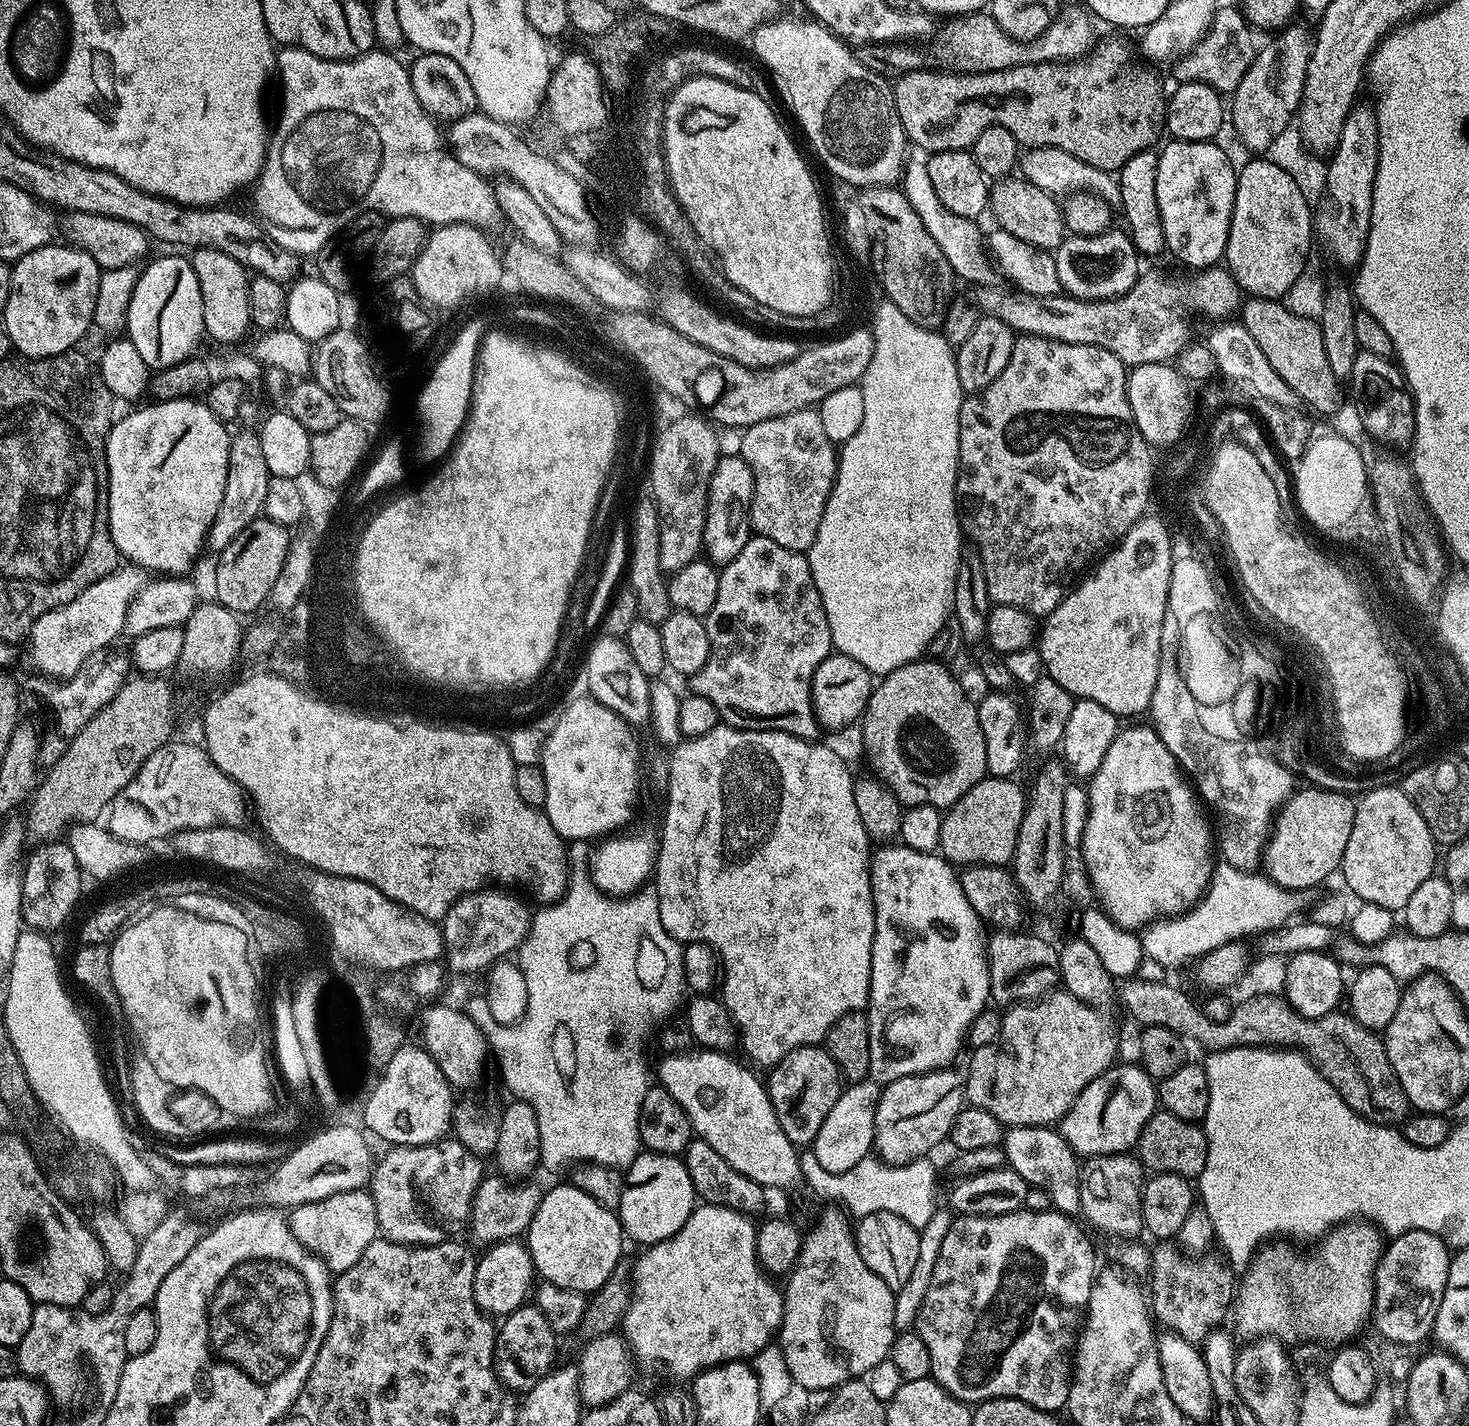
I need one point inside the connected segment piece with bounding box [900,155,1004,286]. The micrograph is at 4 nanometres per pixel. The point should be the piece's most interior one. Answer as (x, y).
(960, 239)

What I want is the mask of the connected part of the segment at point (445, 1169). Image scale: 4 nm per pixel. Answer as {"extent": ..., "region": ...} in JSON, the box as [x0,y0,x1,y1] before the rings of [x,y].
{"extent":[370,1138,486,1246],"region":[[[445,1138],[434,1144],[402,1144],[387,1150],[389,1152],[381,1160],[379,1157],[375,1161],[370,1181],[379,1235],[383,1239],[393,1240],[395,1244],[409,1246],[441,1244],[443,1240],[455,1237],[455,1232],[464,1223],[469,1223],[474,1196],[486,1176],[485,1161],[466,1150],[466,1146],[462,1146],[455,1138]]]}

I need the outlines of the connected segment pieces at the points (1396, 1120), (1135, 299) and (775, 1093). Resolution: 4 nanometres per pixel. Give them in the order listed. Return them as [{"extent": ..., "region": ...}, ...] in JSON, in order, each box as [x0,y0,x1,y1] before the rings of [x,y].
[{"extent":[1118,978,1410,1126],"region":[[[1128,978],[1121,983],[1124,984],[1121,988],[1119,985],[1118,1000],[1137,1020],[1137,1025],[1146,1028],[1164,1026],[1185,1042],[1193,1040],[1208,1054],[1227,1048],[1275,1048],[1302,1052],[1322,1074],[1322,1078],[1326,1078],[1326,1082],[1342,1094],[1346,1106],[1353,1108],[1364,1119],[1389,1126],[1403,1125],[1408,1119],[1410,1105],[1394,1074],[1394,1066],[1390,1066],[1383,1039],[1360,1025],[1351,1014],[1337,1010],[1322,1018],[1307,1020],[1290,1007],[1283,995],[1259,994],[1233,1003],[1232,1013],[1226,1022],[1212,1022],[1206,1018],[1199,1003],[1195,1004],[1182,989],[1170,983]]]},{"extent":[994,266,1242,366],"region":[[[1213,266],[1203,270],[1192,270],[1188,276],[1167,276],[1164,272],[1148,272],[1141,271],[1140,277],[1134,282],[1134,286],[1126,294],[1115,296],[1113,300],[1080,300],[1076,296],[1061,294],[1058,296],[1031,296],[1019,290],[1009,290],[994,308],[994,314],[1002,322],[1006,322],[1012,328],[1013,333],[1023,334],[1026,336],[1041,336],[1042,338],[1050,338],[1058,342],[1070,342],[1071,344],[1089,344],[1090,346],[1102,346],[1102,350],[1110,350],[1110,354],[1114,354],[1126,366],[1135,366],[1138,364],[1162,364],[1172,362],[1177,359],[1180,352],[1190,343],[1188,337],[1188,324],[1184,320],[1192,320],[1195,316],[1201,316],[1204,320],[1214,320],[1213,322],[1224,322],[1229,318],[1235,317],[1242,308],[1242,293],[1240,287],[1237,286],[1236,280],[1232,277],[1231,272],[1224,266]]]},{"extent":[766,1044,842,1145],"region":[[[820,1044],[798,1046],[772,1065],[766,1076],[768,1097],[774,1106],[778,1126],[782,1126],[792,1144],[811,1145],[818,1130],[822,1130],[822,1122],[826,1122],[826,1114],[830,1114],[830,1110],[834,1110],[834,1102],[838,1102],[842,1091],[840,1080],[842,1073],[839,1065]]]}]

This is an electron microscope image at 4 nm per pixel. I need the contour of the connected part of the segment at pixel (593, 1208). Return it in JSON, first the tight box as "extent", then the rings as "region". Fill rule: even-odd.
{"extent":[526,1182,626,1294],"region":[[[568,1182],[541,1195],[540,1205],[537,1206],[537,1212],[526,1233],[526,1247],[532,1256],[535,1275],[543,1283],[585,1294],[597,1292],[609,1280],[614,1269],[621,1263],[620,1255],[624,1252],[624,1244],[626,1245],[626,1237],[619,1215],[611,1208],[603,1208],[594,1202],[590,1194],[573,1188]]]}

